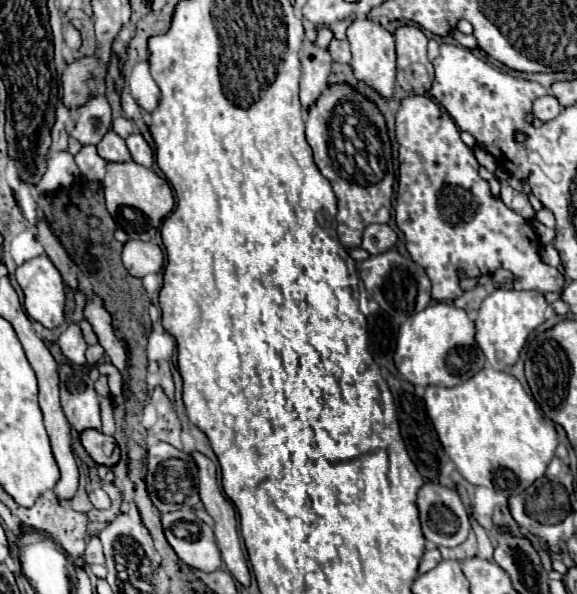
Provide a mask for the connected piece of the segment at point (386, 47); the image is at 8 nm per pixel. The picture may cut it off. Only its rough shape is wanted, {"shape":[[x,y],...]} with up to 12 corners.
{"shape":[[361,17],[347,27],[357,79],[391,97],[395,41]]}

